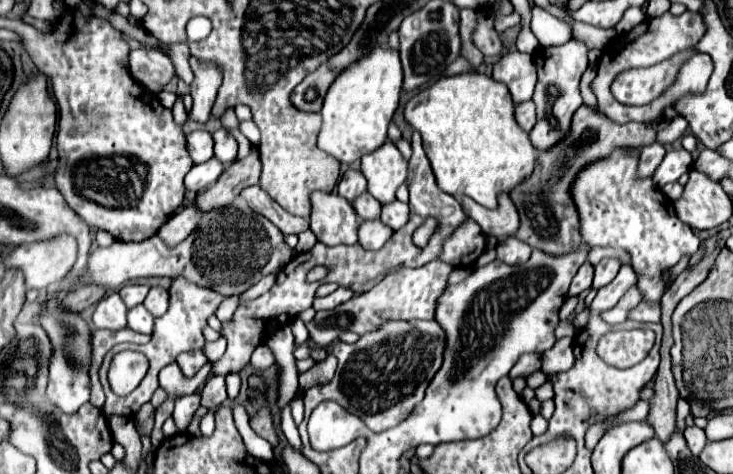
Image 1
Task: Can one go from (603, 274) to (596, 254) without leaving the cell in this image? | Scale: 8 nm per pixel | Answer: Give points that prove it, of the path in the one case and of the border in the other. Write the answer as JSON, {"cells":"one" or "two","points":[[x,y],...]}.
{"cells":"two","points":[[594,266],[597,265],[597,263],[599,263],[601,259],[611,257],[619,258],[622,264]]}

